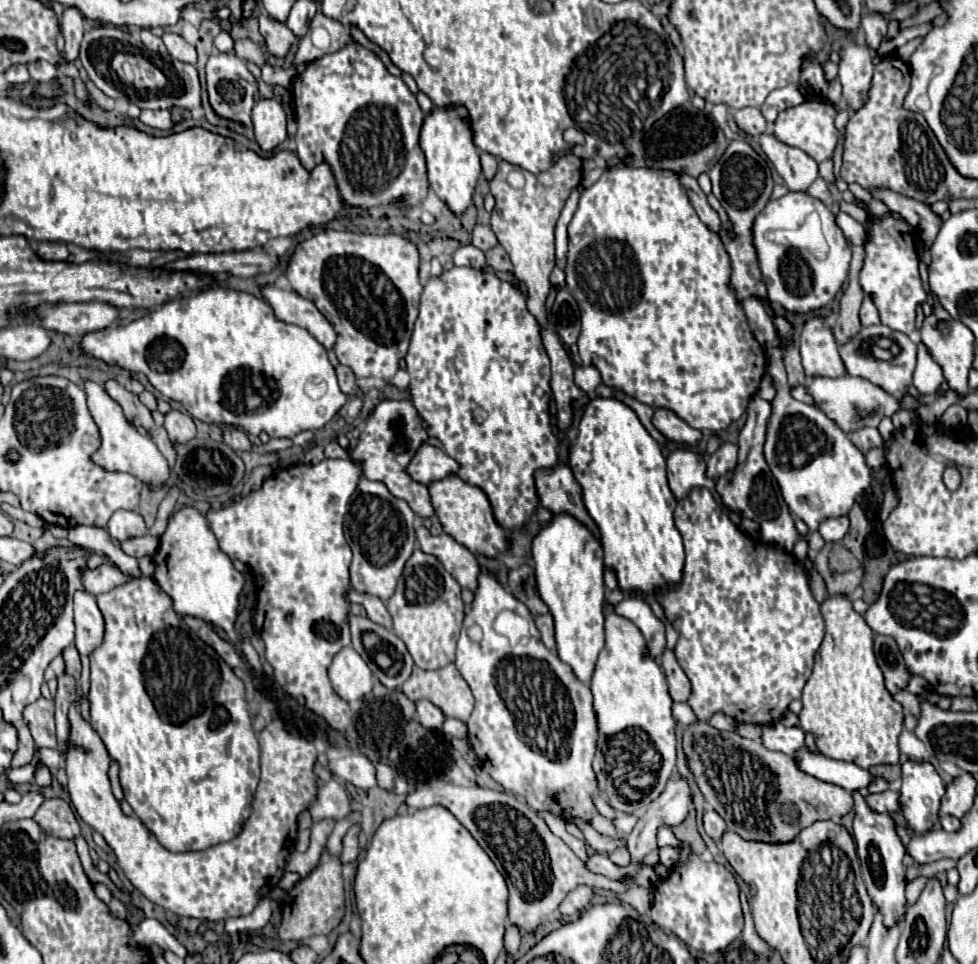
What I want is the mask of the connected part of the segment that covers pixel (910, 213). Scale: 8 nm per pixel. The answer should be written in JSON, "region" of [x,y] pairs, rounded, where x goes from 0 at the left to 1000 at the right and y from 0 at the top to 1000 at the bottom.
{"region":[[[891,197],[893,205],[905,210],[911,220],[919,220],[940,243],[940,247],[946,251],[946,255],[952,255],[956,249],[962,232],[970,226],[970,220],[956,222],[952,214],[946,214],[944,210],[925,205],[921,201],[913,201],[913,197]]]}

